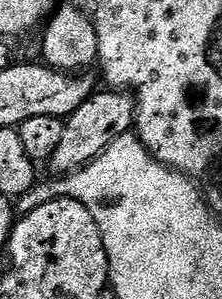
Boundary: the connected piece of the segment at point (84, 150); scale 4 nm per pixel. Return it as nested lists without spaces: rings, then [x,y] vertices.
[[[101,88],[98,89],[89,99],[87,99],[83,104],[79,104],[79,108],[75,108],[75,112],[72,116],[65,119],[65,127],[63,128],[63,141],[59,143],[59,148],[55,148],[55,156],[51,156],[48,160],[47,166],[48,169],[51,168],[54,171],[52,172],[57,176],[68,176],[73,173],[75,170],[82,170],[88,162],[95,160],[99,157],[111,144],[115,144],[115,140],[119,140],[119,136],[130,133],[135,126],[135,117],[137,114],[137,99],[132,93],[126,92],[120,88]]]

